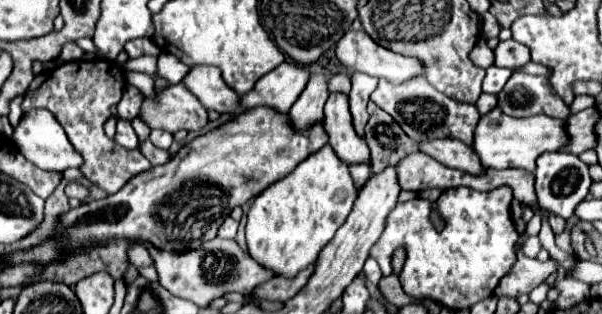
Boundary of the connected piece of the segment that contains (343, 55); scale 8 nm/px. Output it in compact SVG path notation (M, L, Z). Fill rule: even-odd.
M349 30L339 42L337 42L337 48L335 48L335 54L339 58L339 62L351 70L351 72L363 72L363 74L369 74L369 76L375 76L375 78L385 78L385 80L391 80L391 84L403 84L405 80L411 80L415 76L421 76L425 72L425 64L419 60L419 58L413 58L413 56L401 56L397 52L391 52L383 46L379 46L377 42L373 42L367 32L359 30L359 32L353 32Z

